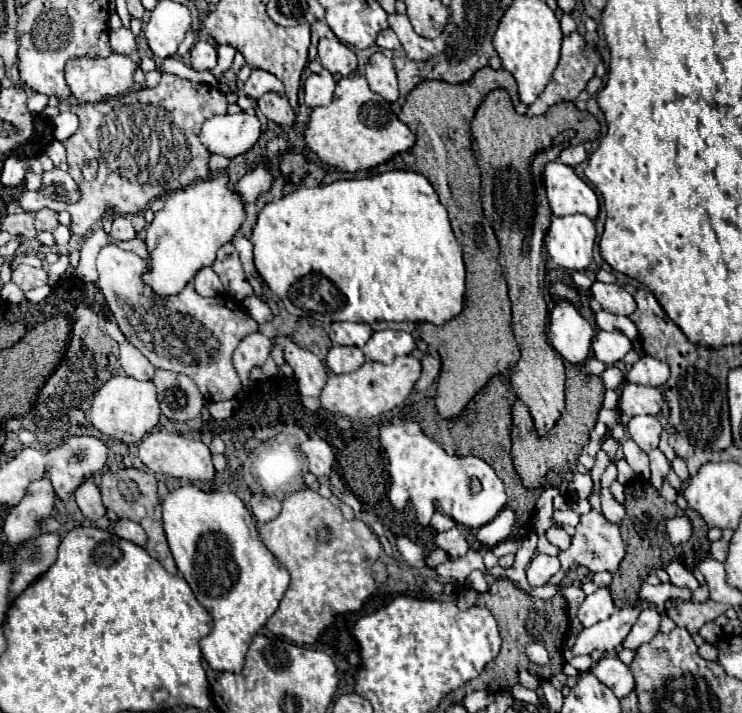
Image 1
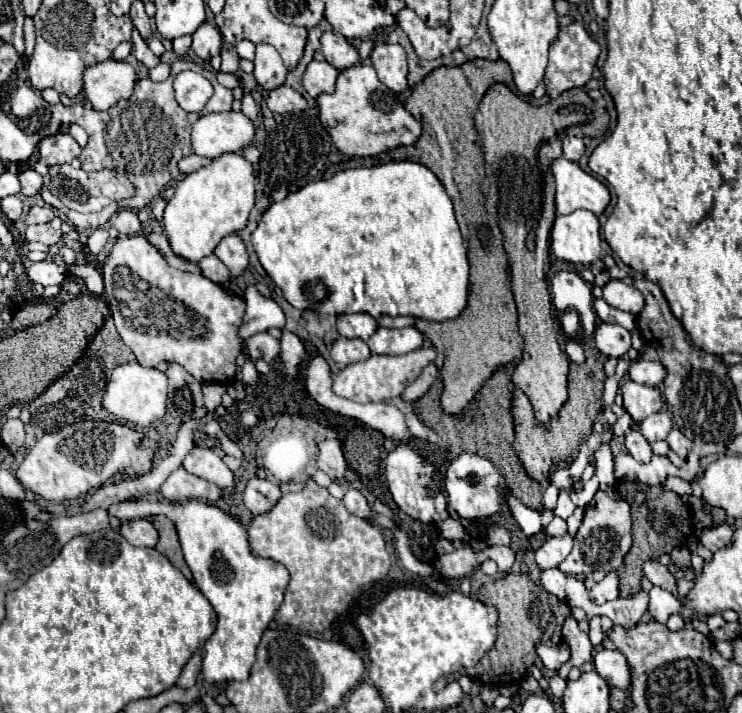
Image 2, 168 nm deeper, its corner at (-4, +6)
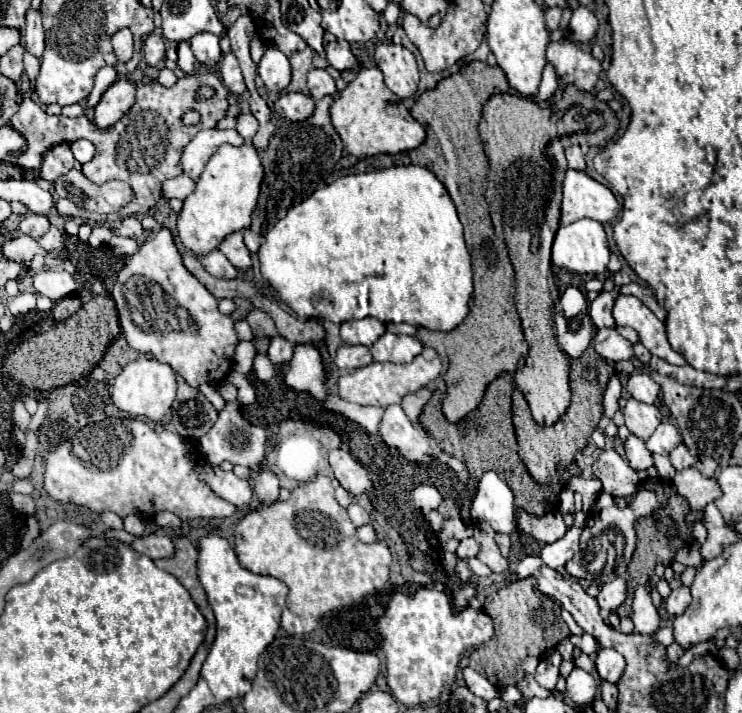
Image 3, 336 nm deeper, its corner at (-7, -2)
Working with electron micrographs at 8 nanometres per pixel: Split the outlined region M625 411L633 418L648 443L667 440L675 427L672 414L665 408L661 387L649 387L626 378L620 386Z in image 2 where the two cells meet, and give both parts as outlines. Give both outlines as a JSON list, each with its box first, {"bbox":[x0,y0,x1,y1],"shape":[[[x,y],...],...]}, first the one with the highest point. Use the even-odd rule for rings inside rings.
[{"bbox":[620,377,666,425],"shape":[[[627,377],[620,386],[620,393],[624,409],[633,418],[635,425],[666,407],[661,387],[641,385]]]},{"bbox":[637,408,675,444],"shape":[[[665,408],[646,417],[637,427],[648,443],[652,444],[659,440],[667,440],[669,432],[672,431],[675,424],[672,420],[671,411]]]}]

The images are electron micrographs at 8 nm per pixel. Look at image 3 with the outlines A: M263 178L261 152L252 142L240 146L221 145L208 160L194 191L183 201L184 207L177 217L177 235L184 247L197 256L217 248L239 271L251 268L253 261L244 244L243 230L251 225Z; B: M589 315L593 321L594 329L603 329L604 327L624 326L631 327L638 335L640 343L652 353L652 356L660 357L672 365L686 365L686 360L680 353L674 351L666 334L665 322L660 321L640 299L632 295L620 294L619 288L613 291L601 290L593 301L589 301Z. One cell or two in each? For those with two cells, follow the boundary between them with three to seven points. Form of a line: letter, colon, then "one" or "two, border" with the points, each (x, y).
A: two, border (242, 230), (230, 232), (217, 247)
B: two, border (621, 294), (615, 299), (611, 313), (613, 321), (617, 325)

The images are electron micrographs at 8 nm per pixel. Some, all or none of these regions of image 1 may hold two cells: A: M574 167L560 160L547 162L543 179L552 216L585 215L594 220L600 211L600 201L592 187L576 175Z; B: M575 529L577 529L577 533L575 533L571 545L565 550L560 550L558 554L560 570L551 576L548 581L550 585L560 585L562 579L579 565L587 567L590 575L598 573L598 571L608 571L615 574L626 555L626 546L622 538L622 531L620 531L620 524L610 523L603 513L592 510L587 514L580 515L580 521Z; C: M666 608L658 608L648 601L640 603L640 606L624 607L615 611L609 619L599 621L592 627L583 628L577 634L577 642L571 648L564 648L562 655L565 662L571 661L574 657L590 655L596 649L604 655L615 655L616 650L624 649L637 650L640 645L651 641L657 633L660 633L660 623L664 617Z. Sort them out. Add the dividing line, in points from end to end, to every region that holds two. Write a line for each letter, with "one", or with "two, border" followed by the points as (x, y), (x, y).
A: one
B: one
C: two, border (664, 613), (653, 606), (645, 607), (638, 614), (629, 632), (622, 640), (622, 646)

